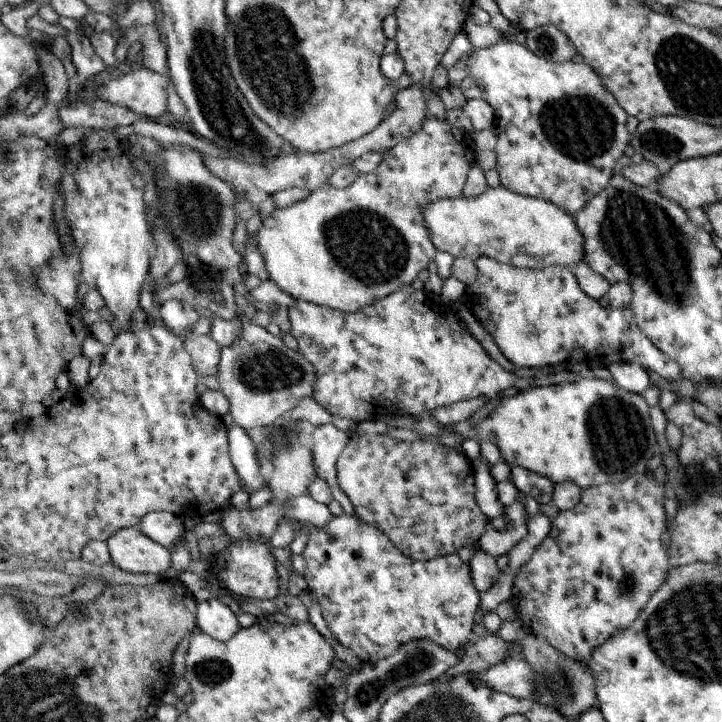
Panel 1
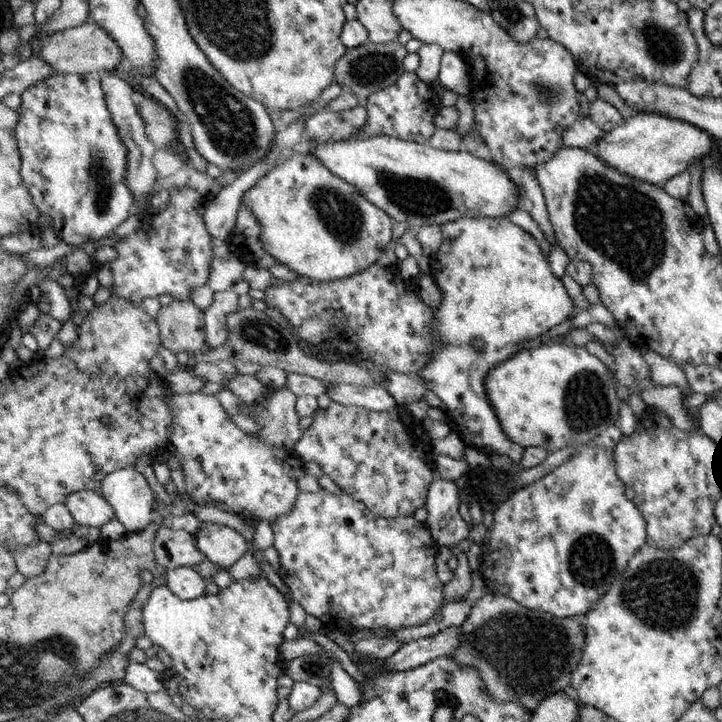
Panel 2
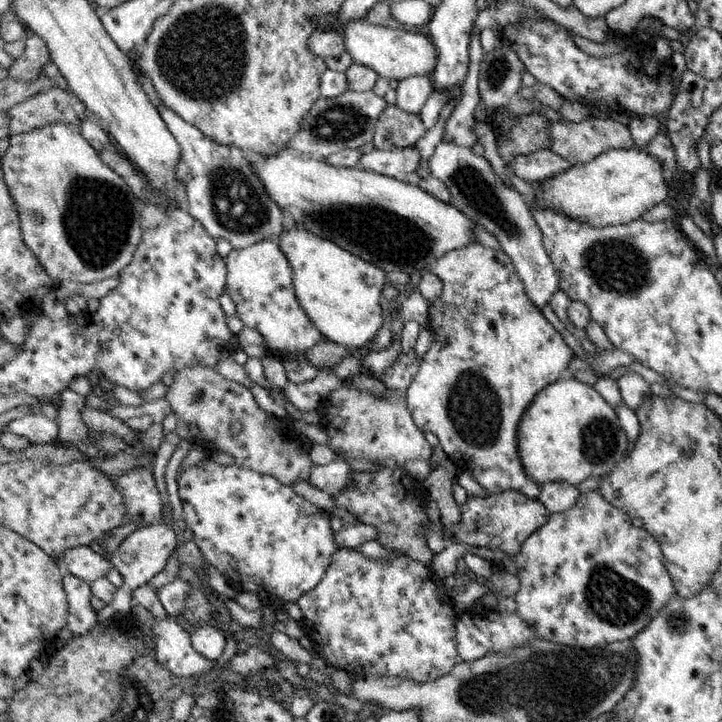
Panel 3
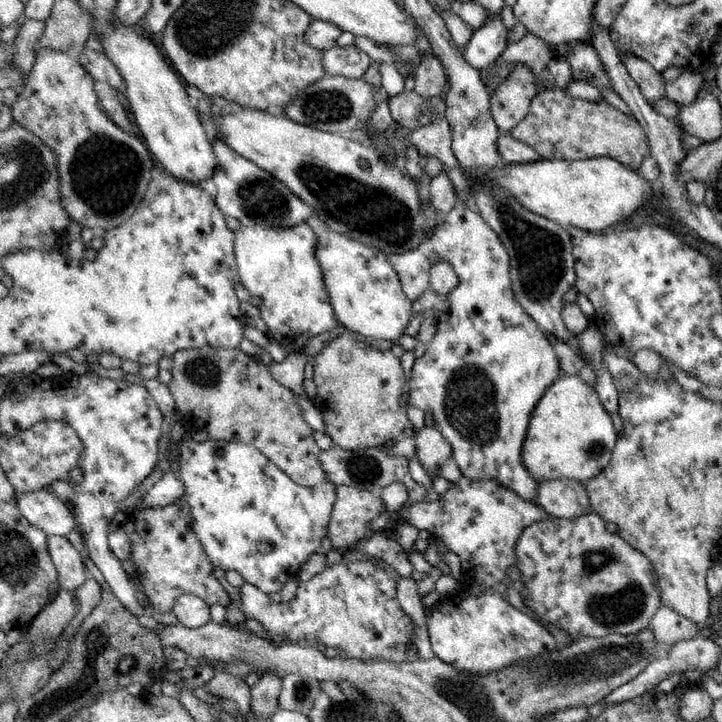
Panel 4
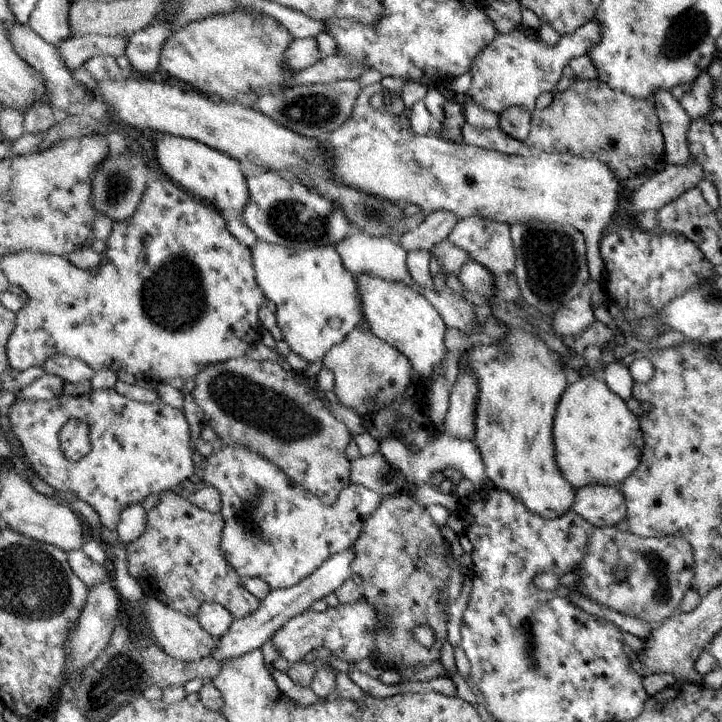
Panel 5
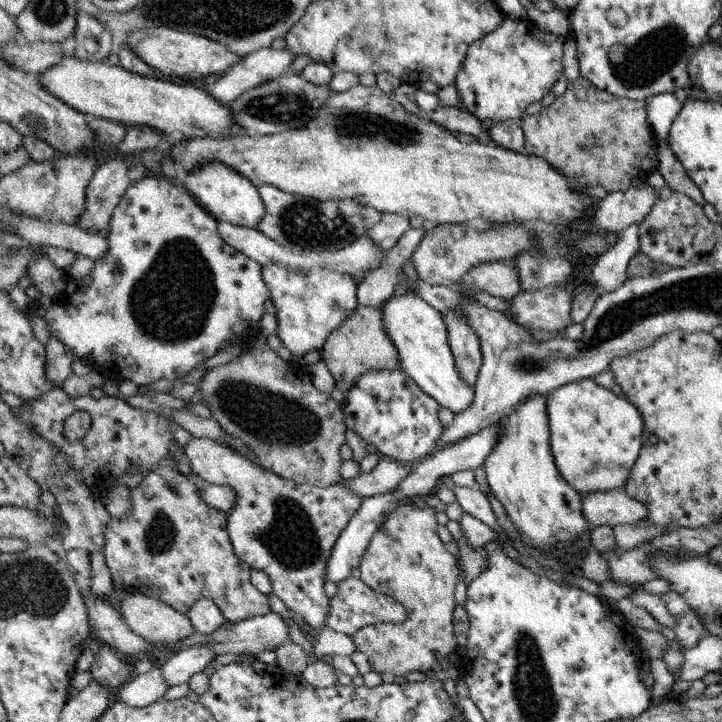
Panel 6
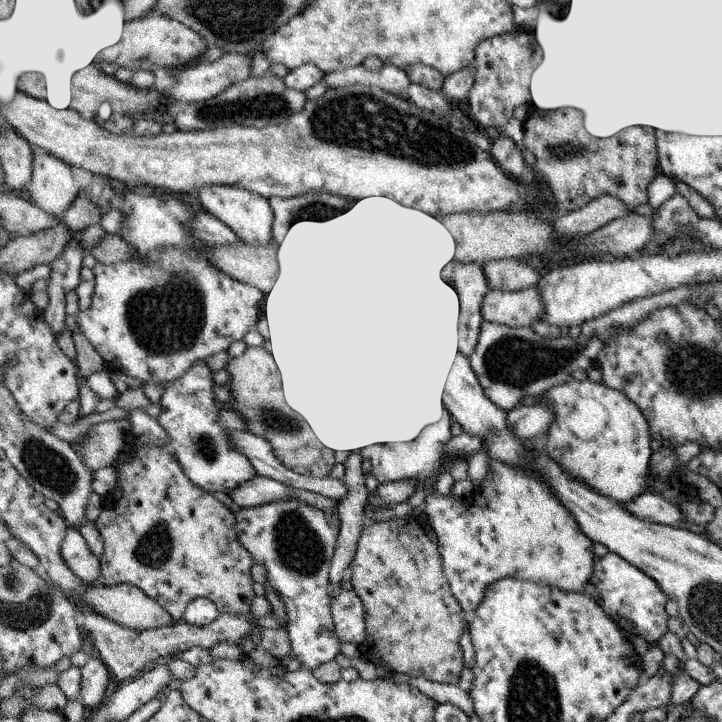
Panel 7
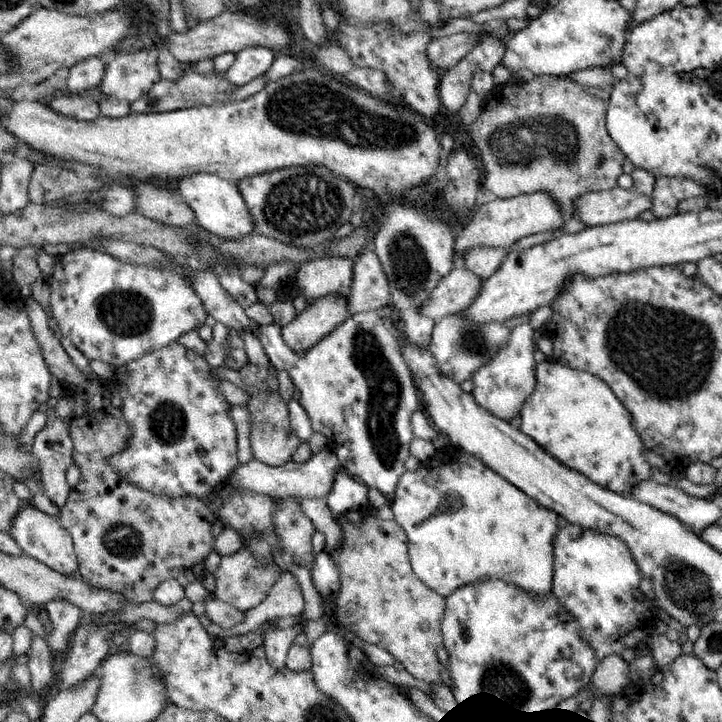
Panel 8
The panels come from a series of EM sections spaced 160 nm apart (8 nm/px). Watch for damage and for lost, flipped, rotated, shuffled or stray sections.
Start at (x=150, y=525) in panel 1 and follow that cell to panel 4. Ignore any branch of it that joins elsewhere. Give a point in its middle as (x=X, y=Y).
(x=170, y=489)

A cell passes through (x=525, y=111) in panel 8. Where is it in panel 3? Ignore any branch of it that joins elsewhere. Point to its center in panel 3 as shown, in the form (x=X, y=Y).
(x=581, y=143)

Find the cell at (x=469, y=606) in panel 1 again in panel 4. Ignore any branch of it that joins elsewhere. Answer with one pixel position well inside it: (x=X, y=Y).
(x=352, y=609)

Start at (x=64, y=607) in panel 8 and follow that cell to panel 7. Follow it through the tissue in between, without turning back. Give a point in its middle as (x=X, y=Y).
(x=97, y=681)

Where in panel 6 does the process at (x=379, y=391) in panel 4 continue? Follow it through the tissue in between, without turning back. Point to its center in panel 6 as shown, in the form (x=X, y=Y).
(x=362, y=346)

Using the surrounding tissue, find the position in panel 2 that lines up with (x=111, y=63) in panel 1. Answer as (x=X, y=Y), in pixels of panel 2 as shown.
(x=80, y=24)

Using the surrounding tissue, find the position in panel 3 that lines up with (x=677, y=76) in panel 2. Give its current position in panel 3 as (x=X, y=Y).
(x=671, y=108)

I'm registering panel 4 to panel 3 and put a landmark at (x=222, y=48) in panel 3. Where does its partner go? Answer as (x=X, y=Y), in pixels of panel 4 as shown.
(x=253, y=20)

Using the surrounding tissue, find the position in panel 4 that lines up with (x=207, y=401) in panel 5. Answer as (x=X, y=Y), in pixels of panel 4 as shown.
(x=183, y=388)

